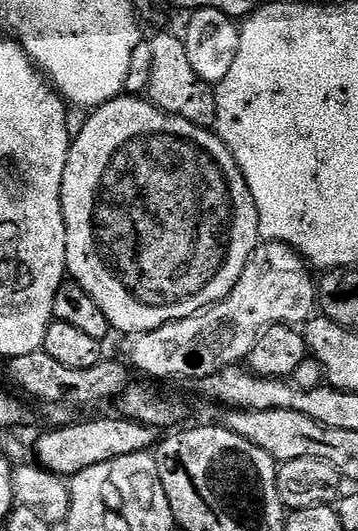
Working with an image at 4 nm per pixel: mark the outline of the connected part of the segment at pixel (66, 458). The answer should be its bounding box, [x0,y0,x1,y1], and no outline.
[33,417,156,477]

